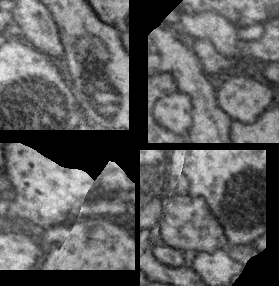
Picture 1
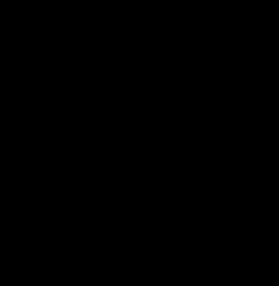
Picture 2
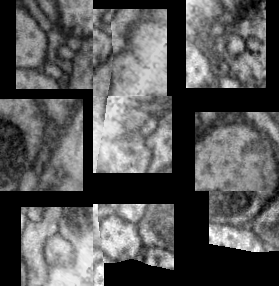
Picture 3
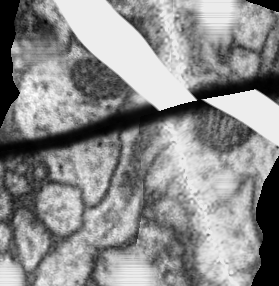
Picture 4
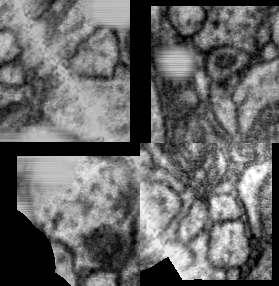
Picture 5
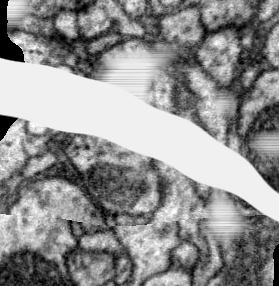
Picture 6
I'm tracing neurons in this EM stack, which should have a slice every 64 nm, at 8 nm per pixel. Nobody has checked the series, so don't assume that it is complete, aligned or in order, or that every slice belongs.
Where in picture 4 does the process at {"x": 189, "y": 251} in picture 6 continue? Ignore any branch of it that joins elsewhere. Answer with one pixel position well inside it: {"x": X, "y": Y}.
{"x": 246, "y": 64}

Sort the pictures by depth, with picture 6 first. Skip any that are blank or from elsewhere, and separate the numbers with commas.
6, 3, 1, 4, 5

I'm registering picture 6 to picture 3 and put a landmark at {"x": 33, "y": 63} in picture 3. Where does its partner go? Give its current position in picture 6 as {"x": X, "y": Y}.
{"x": 278, "y": 61}

